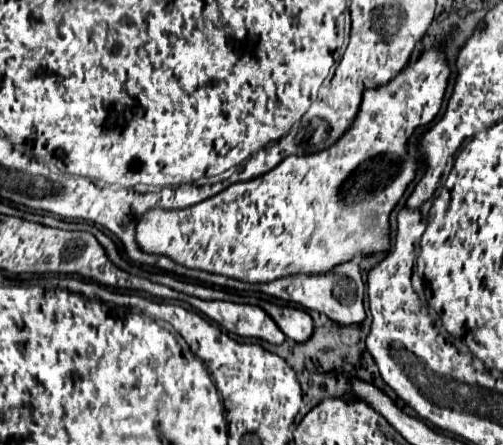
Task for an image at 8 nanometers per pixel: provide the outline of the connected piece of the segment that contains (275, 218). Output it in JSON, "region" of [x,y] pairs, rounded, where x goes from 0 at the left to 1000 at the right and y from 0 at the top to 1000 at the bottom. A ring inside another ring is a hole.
{"region":[[[845,115],[821,146],[809,146],[773,191],[765,196],[753,196],[753,200],[730,200],[722,209],[722,231],[718,231],[718,249],[710,258],[710,267],[702,272],[698,290],[654,335],[638,339],[638,344],[626,344],[626,348],[602,348],[602,353],[571,353],[567,362],[559,362],[559,371],[551,371],[551,380],[527,389],[527,398],[511,398],[503,407],[491,407],[491,411],[471,411],[471,416],[459,416],[455,425],[443,425],[439,434],[431,434],[427,443],[416,443],[412,452],[404,456],[392,456],[384,465],[372,465],[372,470],[360,470],[360,474],[324,474],[324,470],[300,470],[288,479],[288,488],[280,488],[272,497],[272,546],[284,564],[292,569],[308,569],[308,573],[332,573],[340,578],[344,587],[352,587],[356,596],[368,596],[376,604],[400,604],[400,609],[412,609],[412,613],[435,613],[435,618],[447,618],[447,622],[463,622],[463,627],[475,627],[475,631],[491,631],[491,636],[531,636],[531,631],[547,631],[555,622],[567,622],[567,618],[583,618],[583,613],[650,613],[658,609],[670,591],[686,591],[686,587],[698,587],[710,569],[750,569],[750,564],[765,564],[773,560],[773,537],[769,537],[769,524],[773,524],[773,483],[785,465],[785,456],[793,452],[793,443],[805,434],[809,416],[821,407],[825,398],[825,384],[829,384],[829,366],[821,353],[805,353],[805,326],[809,326],[809,312],[817,308],[817,299],[837,285],[837,281],[849,281],[865,267],[865,258],[873,254],[877,245],[877,227],[881,227],[881,209],[885,209],[885,196],[889,196],[889,178],[893,178],[897,160],[889,151],[889,137],[885,128],[877,124],[877,115]],[[734,416],[734,434],[714,434],[722,429],[722,420]]]}

